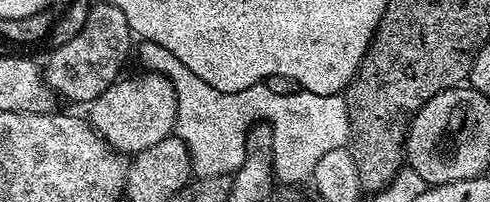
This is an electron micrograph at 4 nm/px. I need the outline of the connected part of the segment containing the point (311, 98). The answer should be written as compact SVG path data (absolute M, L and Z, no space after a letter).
M141 40L136 55L146 69L168 77L176 89L176 121L174 129L179 139L188 145L194 175L198 177L233 176L246 154L246 135L256 123L269 123L274 134L274 161L280 163L285 179L298 179L309 160L324 157L332 149L346 147L351 142L346 100L341 94L321 95L298 90L291 95L272 93L265 83L257 83L243 91L224 93L212 89L188 65L183 65L176 53L168 53L156 41Z

